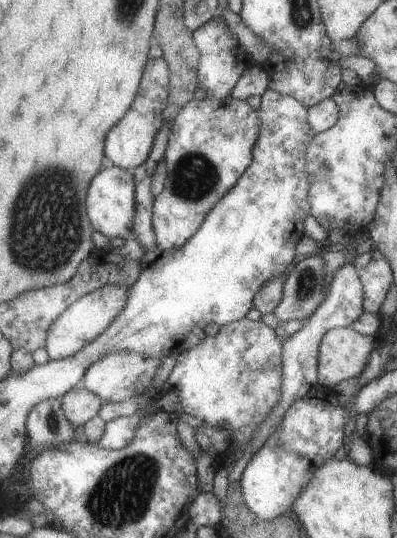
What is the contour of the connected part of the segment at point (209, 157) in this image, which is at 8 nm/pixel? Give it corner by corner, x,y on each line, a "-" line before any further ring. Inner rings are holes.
230,96
226,100
206,97
189,101
175,117
173,130
165,155
169,174
164,191
155,197
153,215
157,245
163,250
174,251
184,247
190,238
198,233
210,212
230,193
245,171
254,163
253,149
261,135
260,111
254,109
248,100

